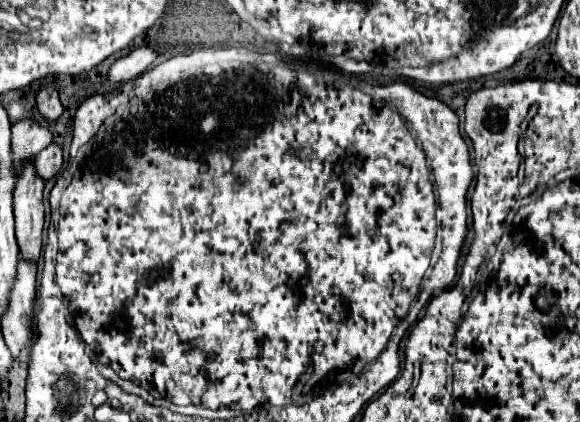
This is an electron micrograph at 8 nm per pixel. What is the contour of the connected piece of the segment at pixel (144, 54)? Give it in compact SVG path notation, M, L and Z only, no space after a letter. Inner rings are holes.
M138 47L130 51L126 57L120 57L118 61L112 63L108 71L108 81L110 83L120 83L120 81L130 81L144 73L150 63L156 59L156 51L150 47Z

